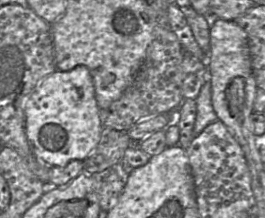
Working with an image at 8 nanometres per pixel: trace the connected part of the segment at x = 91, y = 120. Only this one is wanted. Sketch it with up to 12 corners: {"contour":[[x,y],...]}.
{"contour":[[89,69],[26,96],[25,132],[49,166],[84,161],[103,124]]}

